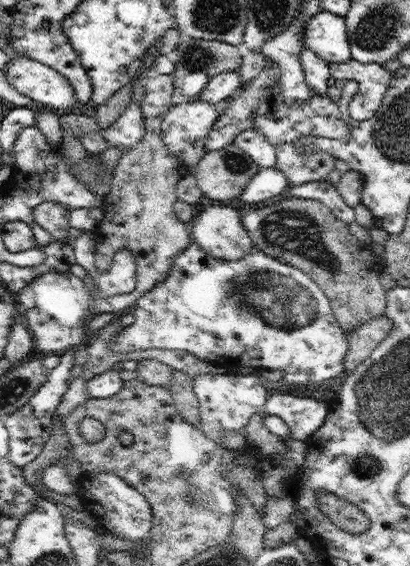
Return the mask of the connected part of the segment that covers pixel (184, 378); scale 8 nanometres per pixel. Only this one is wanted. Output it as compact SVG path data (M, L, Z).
M173 370L174 380L168 386L175 407L180 411L182 418L189 424L200 427L200 407L198 397L192 386L193 378L179 370Z

